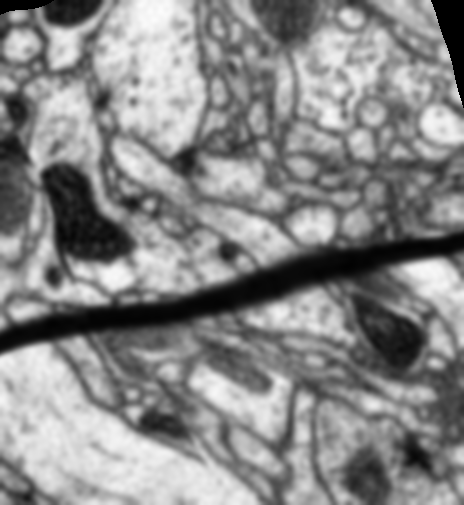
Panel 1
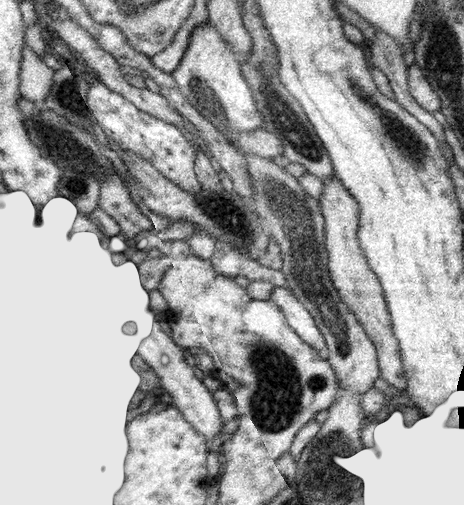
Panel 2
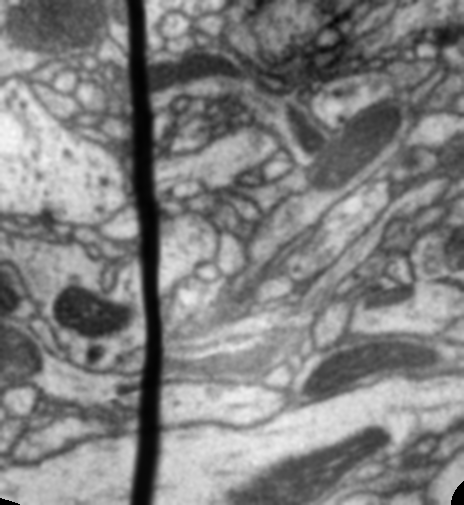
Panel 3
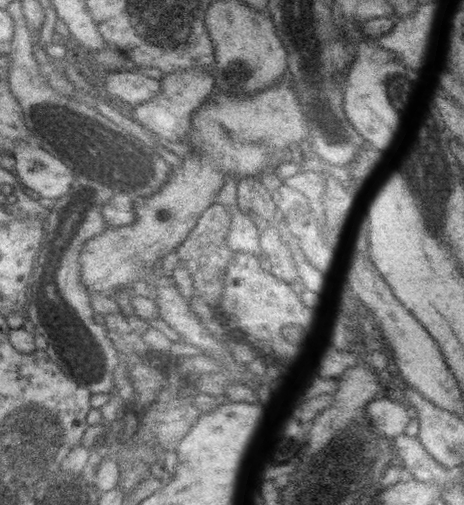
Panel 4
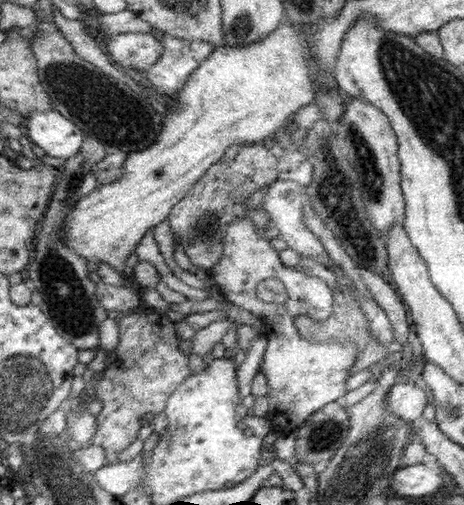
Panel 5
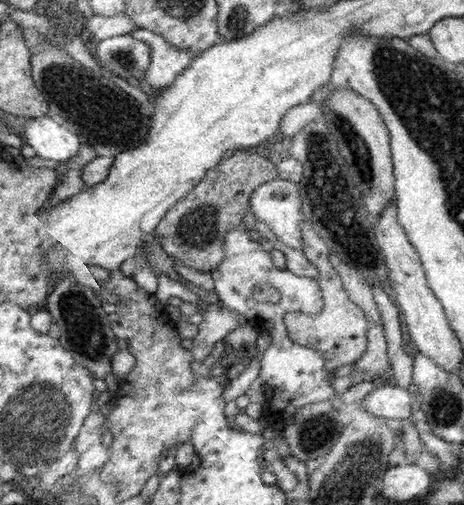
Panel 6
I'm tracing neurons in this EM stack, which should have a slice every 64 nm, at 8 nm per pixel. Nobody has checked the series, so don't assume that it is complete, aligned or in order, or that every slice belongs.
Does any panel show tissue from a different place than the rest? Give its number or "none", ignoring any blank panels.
none

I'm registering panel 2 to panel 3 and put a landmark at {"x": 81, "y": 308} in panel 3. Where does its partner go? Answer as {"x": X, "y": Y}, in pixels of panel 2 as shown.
{"x": 272, "y": 407}

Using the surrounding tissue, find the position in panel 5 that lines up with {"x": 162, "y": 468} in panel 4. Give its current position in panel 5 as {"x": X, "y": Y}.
{"x": 148, "y": 425}

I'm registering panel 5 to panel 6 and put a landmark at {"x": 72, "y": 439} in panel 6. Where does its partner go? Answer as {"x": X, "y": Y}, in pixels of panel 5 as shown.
{"x": 53, "y": 410}

